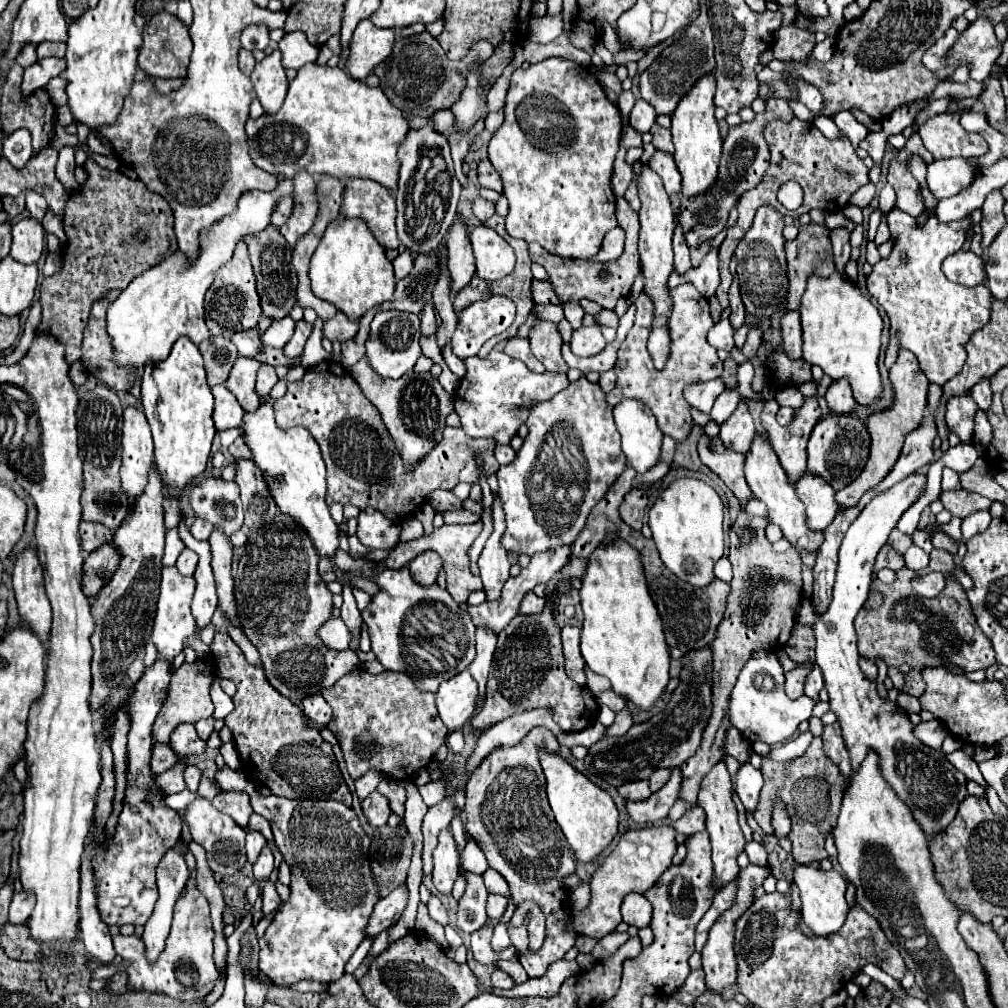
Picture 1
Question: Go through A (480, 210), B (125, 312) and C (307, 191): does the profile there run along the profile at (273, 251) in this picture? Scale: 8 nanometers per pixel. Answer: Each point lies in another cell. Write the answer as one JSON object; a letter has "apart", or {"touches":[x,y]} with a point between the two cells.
{"A":"apart","B":{"touches":[256,232]},"C":{"touches":[284,237]}}

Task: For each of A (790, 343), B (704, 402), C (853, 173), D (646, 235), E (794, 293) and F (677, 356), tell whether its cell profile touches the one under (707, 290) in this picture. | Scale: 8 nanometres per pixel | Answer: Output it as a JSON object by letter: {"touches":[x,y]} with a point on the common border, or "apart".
{"A":"apart","B":"apart","C":{"touches":[718,272]},"D":{"touches":[668,280]},"E":"apart","F":{"touches":[693,286]}}

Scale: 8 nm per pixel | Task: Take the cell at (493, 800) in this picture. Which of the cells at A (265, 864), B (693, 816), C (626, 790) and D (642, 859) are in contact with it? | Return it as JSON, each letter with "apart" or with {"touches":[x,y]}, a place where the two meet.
{"A":"apart","B":"apart","C":"apart","D":{"touches":[568,924]}}

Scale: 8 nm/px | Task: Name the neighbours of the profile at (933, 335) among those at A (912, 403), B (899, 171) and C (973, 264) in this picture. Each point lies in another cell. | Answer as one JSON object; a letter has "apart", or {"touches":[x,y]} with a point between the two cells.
{"A":{"touches":[917,360]},"B":{"touches":[905,212]},"C":{"touches":[952,280]}}

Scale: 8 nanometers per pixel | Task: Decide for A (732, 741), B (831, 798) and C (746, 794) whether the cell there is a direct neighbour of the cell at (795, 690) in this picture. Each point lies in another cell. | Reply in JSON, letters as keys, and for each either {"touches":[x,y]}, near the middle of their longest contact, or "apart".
{"A":"apart","B":"apart","C":"apart"}

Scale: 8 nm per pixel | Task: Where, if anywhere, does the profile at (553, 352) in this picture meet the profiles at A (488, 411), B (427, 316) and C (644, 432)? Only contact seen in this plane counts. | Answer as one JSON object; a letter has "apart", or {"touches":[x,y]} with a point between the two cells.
{"A":{"touches":[555,372]},"B":"apart","C":"apart"}

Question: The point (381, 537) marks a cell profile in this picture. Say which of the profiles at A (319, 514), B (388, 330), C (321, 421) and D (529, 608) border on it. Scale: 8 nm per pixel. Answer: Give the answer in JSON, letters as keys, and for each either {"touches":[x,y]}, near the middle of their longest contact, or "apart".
{"A":"apart","B":"apart","C":{"touches":[383,514]},"D":"apart"}

